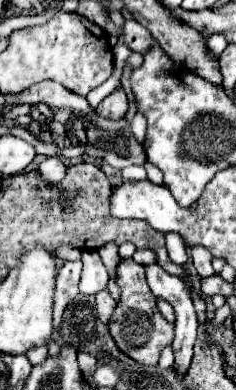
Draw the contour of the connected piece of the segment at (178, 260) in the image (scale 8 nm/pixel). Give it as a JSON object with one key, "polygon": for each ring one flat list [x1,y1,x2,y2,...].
{"polygon":[[166,233,166,249,168,249,168,257,170,257,176,265,186,263,186,259,188,259,186,247,184,247,182,237,178,237,178,233]]}

